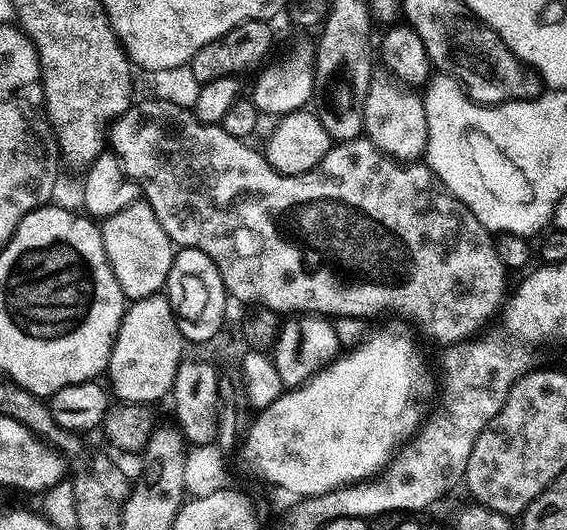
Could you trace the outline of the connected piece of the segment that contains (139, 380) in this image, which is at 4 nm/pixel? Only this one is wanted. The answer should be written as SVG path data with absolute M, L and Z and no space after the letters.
M160 293L150 295L144 299L134 300L124 310L123 320L119 326L119 332L107 362L105 375L106 378L111 378L109 387L113 392L114 398L116 395L117 398L115 399L124 403L143 403L148 405L155 405L158 399L164 398L166 400L171 394L171 386L175 383L177 369L185 358L183 347L185 348L185 340L179 328L179 320L176 319L175 310L172 309L166 294Z

